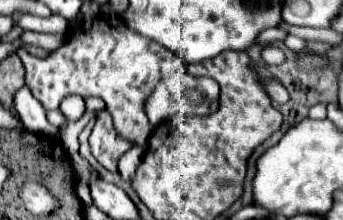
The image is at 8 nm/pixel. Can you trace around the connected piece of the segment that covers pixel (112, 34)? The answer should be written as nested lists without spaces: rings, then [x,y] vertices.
[[[107,17],[91,21],[79,33],[69,35],[69,39],[45,59],[29,55],[27,51],[17,51],[17,55],[21,57],[27,71],[25,83],[31,87],[43,109],[57,109],[61,99],[71,93],[79,93],[81,97],[97,95],[107,103],[107,111],[113,117],[117,133],[127,137],[129,143],[137,145],[119,159],[121,179],[129,181],[143,159],[143,147],[147,145],[147,139],[153,131],[143,111],[143,103],[155,89],[161,75],[185,67],[183,59],[179,55],[171,55],[171,51],[167,51],[165,47],[159,47],[159,43],[151,43],[151,39],[129,29],[117,17],[113,17],[113,21],[109,21]]]

